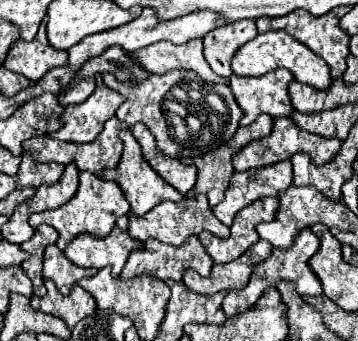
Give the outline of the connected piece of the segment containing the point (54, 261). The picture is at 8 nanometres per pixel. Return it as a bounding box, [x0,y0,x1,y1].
[42,244,98,294]

